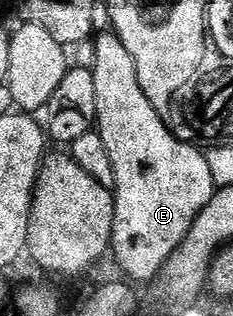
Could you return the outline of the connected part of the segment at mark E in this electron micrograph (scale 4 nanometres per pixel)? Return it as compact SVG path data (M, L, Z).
M113 31L100 33L93 38L93 70L98 112L96 131L108 147L108 155L112 158L112 167L116 175L116 183L112 190L114 195L114 226L110 236L112 257L114 253L119 267L127 273L125 274L127 278L135 277L130 279L149 283L162 270L162 264L170 258L172 251L180 247L196 215L200 215L200 211L204 211L205 205L212 199L216 186L212 179L212 171L208 171L206 153L203 150L193 149L195 146L191 142L182 141L174 136L170 128L162 122L152 103L148 103L148 95L144 95L140 87L136 63L134 57L128 55L128 47L120 43L117 33Z

